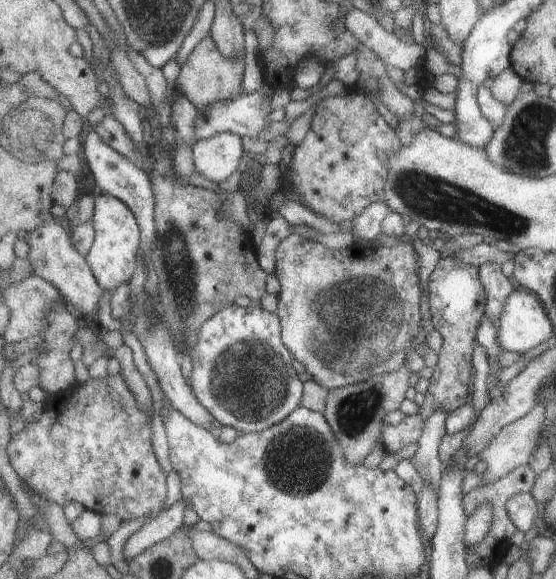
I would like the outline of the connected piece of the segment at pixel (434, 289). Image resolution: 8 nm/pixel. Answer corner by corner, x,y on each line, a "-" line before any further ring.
446,254
435,267
430,282
425,285
429,294
426,302
427,324
436,329
443,338
439,350
440,359
433,369
430,387
425,393
424,403
418,413
407,415
398,425
385,424
381,442
387,452
398,453
403,447
418,442
424,434
426,424
437,411
453,414
458,408
469,402
473,366
471,356
476,347
477,331
486,316
486,288
480,279
480,267
458,261
451,254

